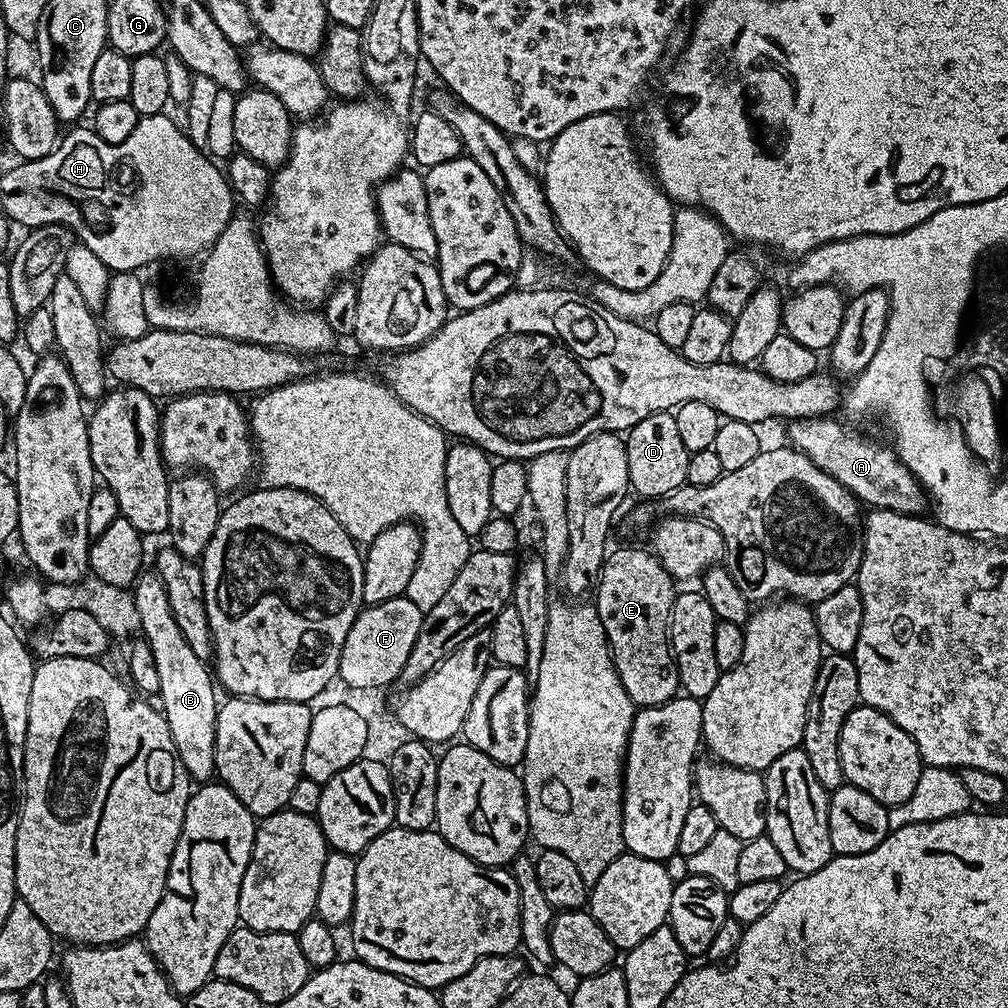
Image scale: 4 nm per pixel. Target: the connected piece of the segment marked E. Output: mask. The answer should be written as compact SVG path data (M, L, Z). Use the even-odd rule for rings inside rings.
M647 547L615 548L607 553L595 581L594 607L598 618L602 618L622 690L630 694L637 709L658 706L681 691L670 639L672 607L678 588L660 559Z

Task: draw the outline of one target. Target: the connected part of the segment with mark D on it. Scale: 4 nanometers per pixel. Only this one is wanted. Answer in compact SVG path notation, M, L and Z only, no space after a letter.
M672 412L650 414L650 418L642 418L638 426L630 429L626 436L628 445L628 483L631 491L640 496L660 496L667 498L671 492L678 490L686 483L686 466L689 453L686 446L682 446L682 437L678 435L678 422Z

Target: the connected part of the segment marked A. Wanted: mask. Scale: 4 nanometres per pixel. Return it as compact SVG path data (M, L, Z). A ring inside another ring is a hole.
M814 416L805 420L793 420L787 428L787 443L806 454L806 458L826 470L826 474L838 478L842 486L846 486L856 495L861 505L872 510L894 510L907 516L921 515L925 511L923 508L929 507L930 500L920 484L920 479L900 461L900 457L891 447L883 448L882 445L859 436L854 429L839 424L836 418Z

